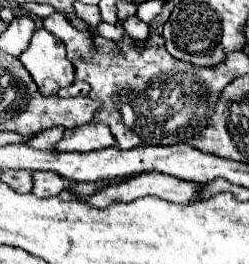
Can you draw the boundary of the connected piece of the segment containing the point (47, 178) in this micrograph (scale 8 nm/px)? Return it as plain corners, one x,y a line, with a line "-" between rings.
34,172
32,180
34,180
34,186
30,192
38,198
58,196
66,188
66,182
56,172

